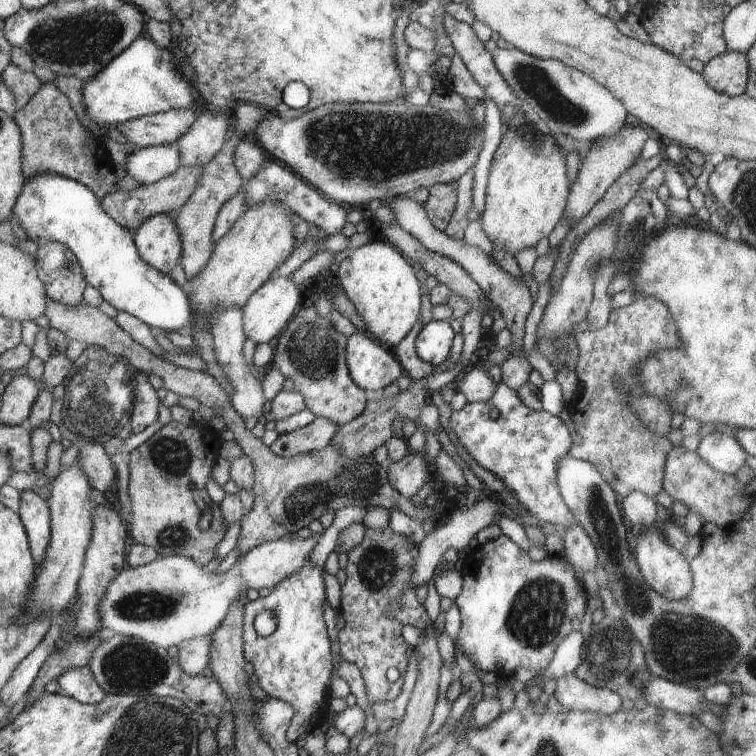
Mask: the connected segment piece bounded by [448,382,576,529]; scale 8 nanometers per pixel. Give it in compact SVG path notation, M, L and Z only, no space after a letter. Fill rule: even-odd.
M500 382L496 385L491 399L486 402L466 403L461 410L451 412L448 422L452 434L456 435L458 442L468 452L470 458L492 472L502 480L507 488L516 495L519 504L529 511L529 514L556 526L564 526L565 529L575 523L575 513L567 507L559 488L559 468L561 461L571 452L572 440L566 424L560 418L554 418L551 413L542 408L530 409L520 400L515 389Z

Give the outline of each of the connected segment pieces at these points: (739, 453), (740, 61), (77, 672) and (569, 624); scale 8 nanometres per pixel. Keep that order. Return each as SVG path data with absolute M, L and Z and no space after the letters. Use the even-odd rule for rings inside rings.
M718 430L701 438L695 451L713 469L729 475L735 475L749 455L734 434Z
M726 51L723 55L709 60L704 64L703 77L707 79L707 84L718 92L723 92L729 97L744 95L747 90L747 82L750 78L750 68L746 53Z
M88 665L63 672L58 676L56 682L60 686L58 694L72 697L81 703L93 705L104 699L105 690L95 679L95 675Z
M503 533L496 539L479 545L477 548L470 549L467 554L464 554L461 558L461 564L458 568L463 576L463 589L459 592L459 596L456 597L453 602L456 606L459 606L461 616L461 627L456 638L456 644L458 644L458 650L464 655L470 658L470 660L476 664L476 667L480 668L482 672L494 672L495 676L502 679L508 679L513 676L514 670L518 666L524 666L524 668L532 668L537 670L538 674L546 670L547 666L554 658L555 648L559 646L564 637L571 634L572 631L580 630L580 624L582 622L582 616L586 612L586 592L580 588L576 588L578 580L574 578L574 570L571 565L566 564L566 559L558 558L558 556L547 555L542 562L534 562L518 544L514 543L510 538L506 537Z

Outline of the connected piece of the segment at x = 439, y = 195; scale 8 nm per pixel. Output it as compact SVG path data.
M436 183L429 188L429 196L423 204L429 221L436 230L444 231L456 208L458 183Z

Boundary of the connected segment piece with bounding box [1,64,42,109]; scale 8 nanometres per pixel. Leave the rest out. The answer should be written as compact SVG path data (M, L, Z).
M12 64L6 68L1 77L13 94L16 109L26 106L42 84L33 72L26 72Z

